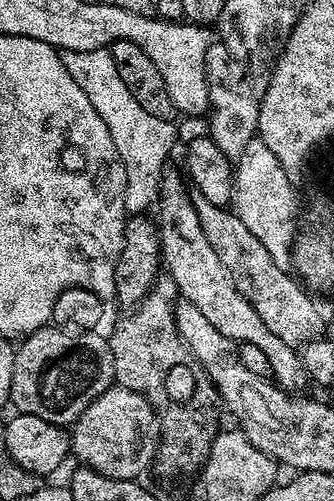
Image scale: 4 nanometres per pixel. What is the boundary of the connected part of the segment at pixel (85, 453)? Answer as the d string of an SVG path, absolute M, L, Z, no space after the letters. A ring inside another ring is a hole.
M108 388L71 425L71 455L80 459L85 468L98 470L119 480L135 480L153 467L156 452L160 448L160 422L155 410L142 394L129 388Z

